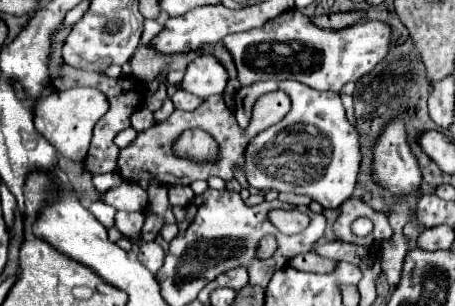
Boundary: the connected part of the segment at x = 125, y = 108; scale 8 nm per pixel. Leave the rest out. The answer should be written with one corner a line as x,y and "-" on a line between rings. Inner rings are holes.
61,65
61,71
59,71
59,77
53,79
53,89
71,89
71,87
83,87
83,85
93,85
93,87
99,87
107,99
109,99
109,111
107,115
103,115
99,119
99,123
95,125
93,129
93,139
91,139
91,147
89,147
89,153
85,157
85,167
97,175
97,173
109,173
115,169
115,161
119,159
119,147
115,145
115,135
127,127
131,127
131,115
143,105
143,93
141,93
141,83
135,79
135,77
107,77
105,73
95,73
95,71
83,71
83,69
71,69
69,65

